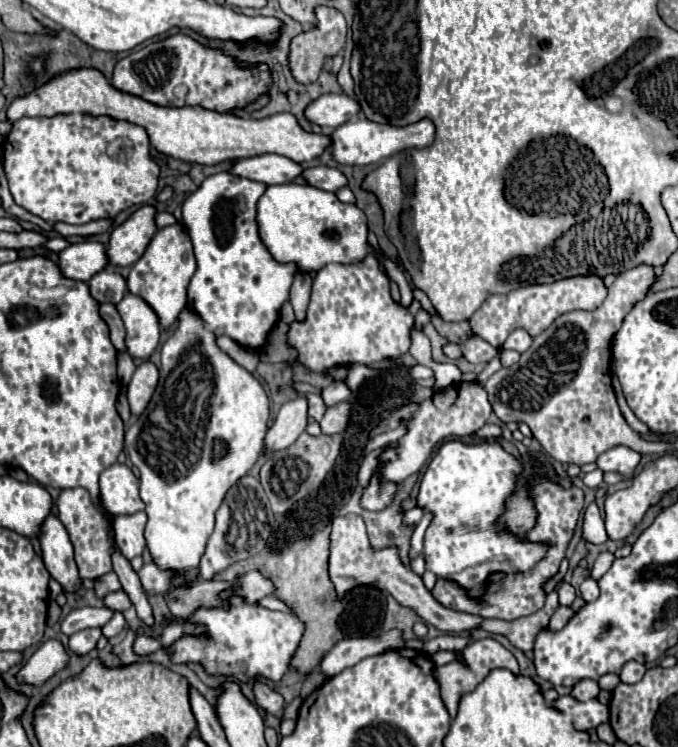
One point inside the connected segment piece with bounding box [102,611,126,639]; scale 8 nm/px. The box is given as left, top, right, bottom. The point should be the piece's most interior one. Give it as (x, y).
(116, 624)

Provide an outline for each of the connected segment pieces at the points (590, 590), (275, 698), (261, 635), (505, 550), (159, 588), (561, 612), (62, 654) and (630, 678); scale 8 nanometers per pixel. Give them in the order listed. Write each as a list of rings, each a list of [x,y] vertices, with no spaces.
[[[592,577],[584,579],[584,581],[582,581],[582,585],[580,585],[580,593],[582,593],[584,601],[596,601],[596,599],[598,599],[598,595],[600,595],[598,583],[596,583]]]
[[[256,681],[252,685],[252,691],[254,691],[254,699],[256,699],[256,705],[262,707],[264,711],[280,717],[282,715],[282,709],[284,709],[284,701],[282,701],[282,695],[278,695],[274,689],[270,689],[266,683],[262,681]]]
[[[222,593],[230,603],[230,611],[224,609],[198,609],[190,621],[208,627],[208,639],[184,637],[172,645],[172,661],[176,663],[202,663],[208,673],[236,677],[240,681],[252,681],[254,677],[266,677],[280,681],[288,671],[288,663],[298,647],[302,635],[302,621],[290,613],[268,611],[258,605],[246,605],[240,597]]]
[[[462,441],[442,443],[420,483],[418,505],[434,513],[424,535],[426,567],[438,577],[460,583],[472,597],[480,597],[484,581],[494,571],[528,571],[544,553],[542,543],[524,543],[506,531],[498,531],[496,517],[504,511],[504,499],[512,493],[522,465],[498,443],[466,445]]]
[[[148,563],[142,567],[142,571],[138,571],[142,587],[148,595],[164,595],[170,587],[170,583],[174,581],[174,575],[170,571],[160,571],[154,563]]]
[[[558,607],[558,611],[552,615],[552,619],[550,619],[550,623],[548,623],[548,629],[550,629],[550,631],[562,629],[562,627],[570,621],[572,615],[574,615],[574,611],[572,611],[570,607]]]
[[[50,639],[50,641],[42,643],[36,649],[36,653],[20,667],[16,679],[18,679],[18,683],[40,687],[50,677],[54,677],[56,673],[66,669],[68,665],[70,665],[70,657],[68,657],[64,645],[56,639]]]
[[[628,661],[624,667],[622,667],[622,673],[620,673],[620,679],[624,683],[638,683],[642,677],[644,677],[644,671],[646,667],[638,661]]]

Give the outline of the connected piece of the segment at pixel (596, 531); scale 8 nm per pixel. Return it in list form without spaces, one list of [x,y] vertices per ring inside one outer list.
[[[590,503],[584,515],[584,539],[590,543],[604,543],[606,541],[606,529],[604,519],[600,515],[600,509],[596,503]]]

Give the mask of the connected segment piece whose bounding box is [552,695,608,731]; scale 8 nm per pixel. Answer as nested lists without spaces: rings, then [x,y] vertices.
[[[566,695],[566,697],[560,697],[558,701],[554,701],[552,705],[558,711],[570,715],[578,731],[590,731],[590,729],[598,727],[600,723],[608,721],[608,707],[602,705],[598,699],[590,699],[590,701],[582,703],[582,701],[576,701],[574,697]]]

